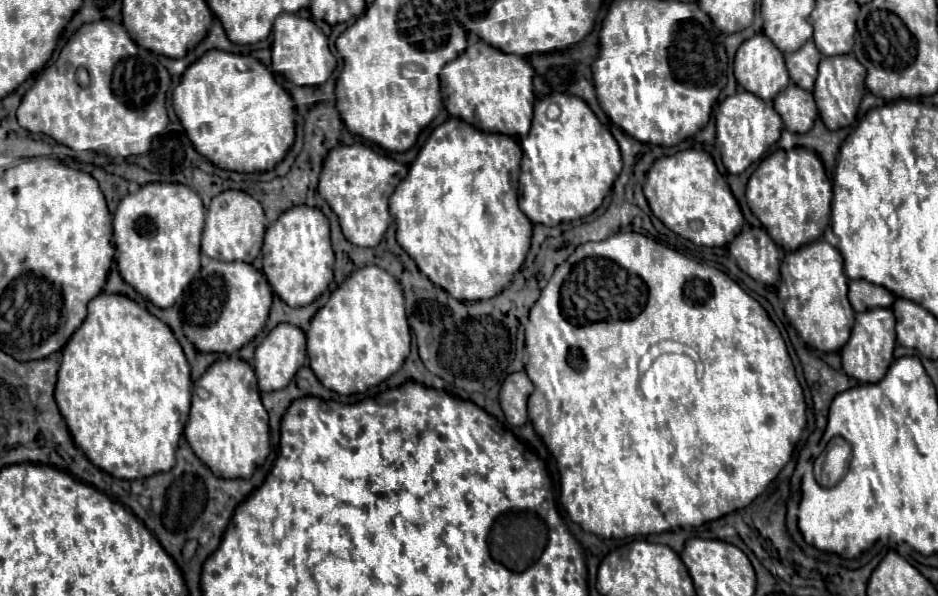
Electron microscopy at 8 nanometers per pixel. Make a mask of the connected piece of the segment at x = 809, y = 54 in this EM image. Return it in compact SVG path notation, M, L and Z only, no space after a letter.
M811 40L805 42L805 46L801 46L801 50L795 50L793 54L785 56L785 64L787 64L791 80L797 86L801 86L803 90L813 90L819 58L821 58L821 54Z

